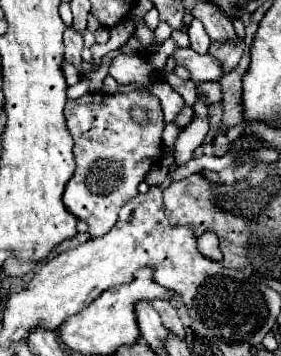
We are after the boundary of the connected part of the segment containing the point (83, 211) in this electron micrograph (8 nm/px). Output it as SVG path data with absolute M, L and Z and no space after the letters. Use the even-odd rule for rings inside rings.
M138 90L128 92L128 94L86 94L76 100L68 100L68 106L64 108L64 116L68 122L68 130L74 138L74 158L76 158L76 172L68 180L62 202L70 214L74 214L78 220L88 224L88 234L90 238L104 236L110 232L110 228L118 220L118 210L132 200L132 196L138 194L138 184L144 180L148 170L162 158L162 110L160 102L156 96L144 96ZM132 106L142 106L150 112L150 122L148 126L140 126L130 118L130 108Z

